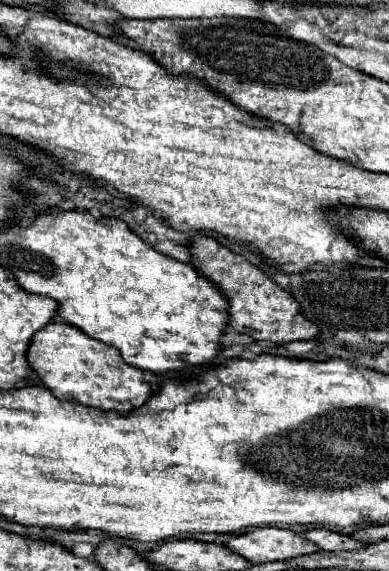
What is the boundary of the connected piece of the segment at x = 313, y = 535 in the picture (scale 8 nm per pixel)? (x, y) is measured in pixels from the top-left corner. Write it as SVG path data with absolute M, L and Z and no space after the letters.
M310 529L310 531L304 531L302 535L314 545L318 545L322 551L350 551L360 547L360 543L354 541L352 537L340 535L328 529Z

